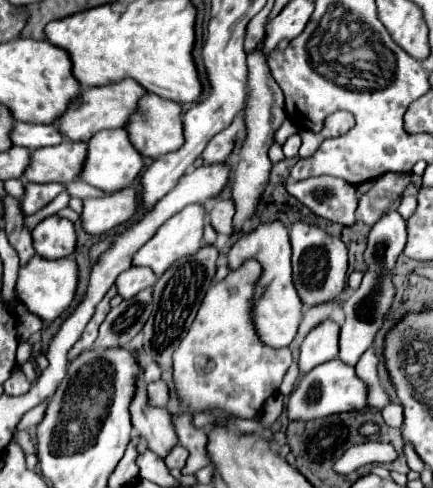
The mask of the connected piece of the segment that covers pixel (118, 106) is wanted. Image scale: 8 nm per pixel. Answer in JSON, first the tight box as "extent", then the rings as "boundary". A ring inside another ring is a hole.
{"extent":[58,79,146,143],"boundary":[[[124,79],[120,83],[112,83],[106,87],[90,87],[76,101],[72,101],[68,111],[58,121],[58,127],[62,129],[62,133],[66,133],[66,137],[70,137],[70,141],[88,143],[90,137],[96,135],[98,131],[118,129],[118,127],[126,125],[130,121],[130,117],[136,113],[138,101],[144,95],[146,95],[146,89],[134,79]]]}

